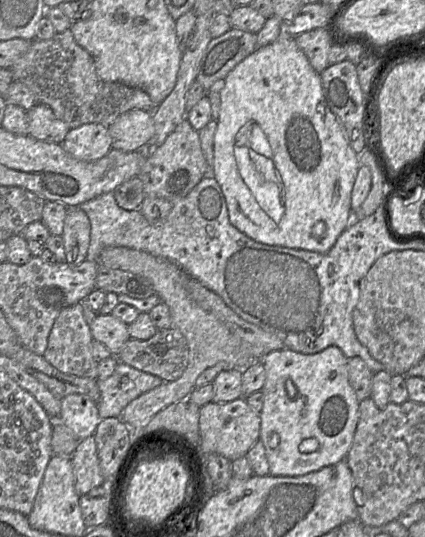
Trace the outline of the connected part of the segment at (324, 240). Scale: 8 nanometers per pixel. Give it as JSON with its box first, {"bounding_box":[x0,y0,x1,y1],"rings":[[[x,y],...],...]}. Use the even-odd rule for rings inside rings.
{"bounding_box":[213,34,359,254],"rings":[[[284,34],[273,43],[258,47],[226,76],[225,86],[220,94],[220,112],[214,134],[213,177],[224,194],[231,224],[246,236],[265,245],[325,254],[353,220],[351,192],[359,170],[358,154],[351,147],[342,125],[326,102],[321,75],[310,65],[308,58],[296,44],[295,37]]]}

